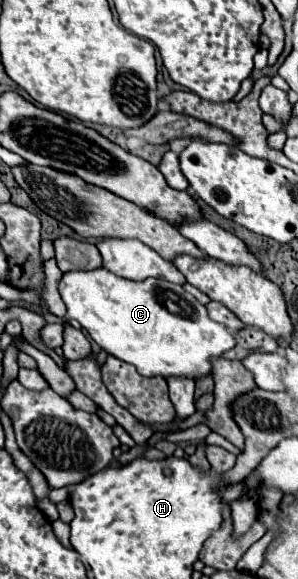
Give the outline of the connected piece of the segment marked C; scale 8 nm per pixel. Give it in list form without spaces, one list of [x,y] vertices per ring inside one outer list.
[[[105,267],[93,271],[69,271],[63,273],[59,281],[61,299],[67,305],[67,319],[75,319],[81,327],[91,335],[95,343],[99,343],[107,353],[117,359],[131,363],[145,377],[155,375],[185,375],[185,377],[201,377],[211,371],[211,357],[223,355],[227,349],[235,347],[235,337],[221,323],[209,319],[205,305],[201,305],[193,295],[183,291],[181,285],[169,283],[165,279],[149,277],[145,281],[121,279]]]

